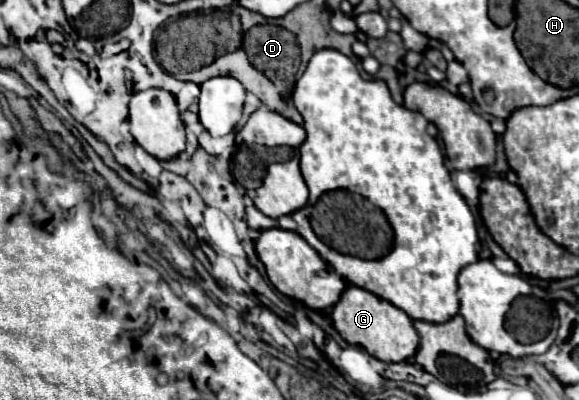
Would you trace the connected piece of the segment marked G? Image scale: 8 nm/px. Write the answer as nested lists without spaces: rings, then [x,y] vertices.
[[[348,286],[338,300],[338,304],[332,310],[332,320],[334,328],[340,332],[340,336],[352,344],[364,348],[370,356],[382,360],[382,362],[402,362],[408,360],[416,354],[420,338],[418,332],[412,326],[412,318],[398,310],[394,304],[390,304],[384,298],[378,298],[376,294],[358,288],[358,286]]]

